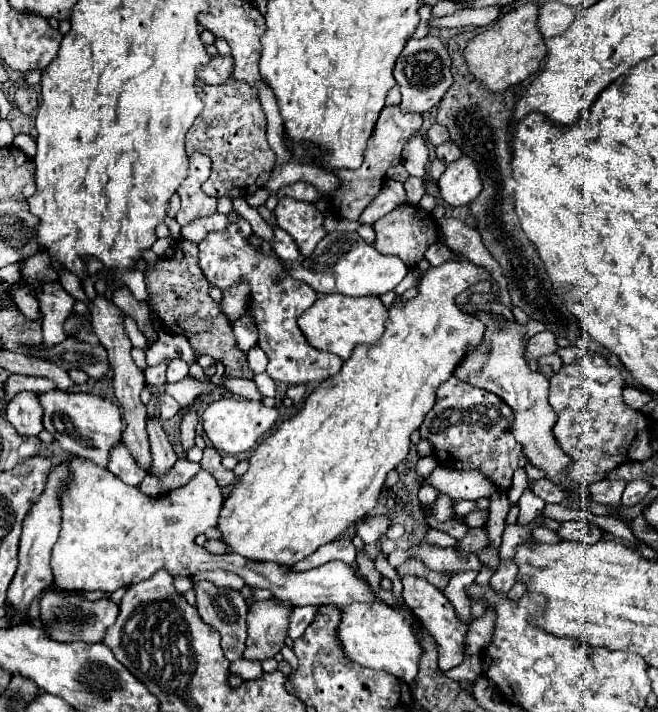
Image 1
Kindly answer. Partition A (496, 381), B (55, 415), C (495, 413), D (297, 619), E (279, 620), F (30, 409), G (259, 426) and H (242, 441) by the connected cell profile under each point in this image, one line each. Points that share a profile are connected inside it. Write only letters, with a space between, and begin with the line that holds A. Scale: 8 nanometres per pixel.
A
B
C
D
E
F
G H

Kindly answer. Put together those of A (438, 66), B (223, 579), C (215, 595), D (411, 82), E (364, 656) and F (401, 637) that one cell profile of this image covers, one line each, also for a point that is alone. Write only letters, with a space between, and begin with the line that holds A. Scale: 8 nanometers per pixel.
A D
B
C
E F

